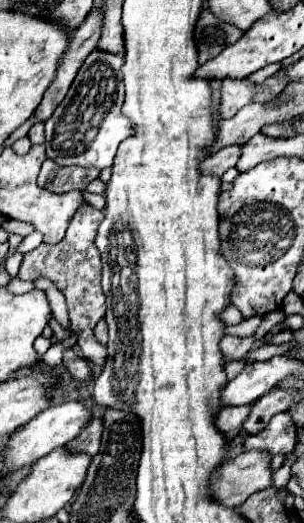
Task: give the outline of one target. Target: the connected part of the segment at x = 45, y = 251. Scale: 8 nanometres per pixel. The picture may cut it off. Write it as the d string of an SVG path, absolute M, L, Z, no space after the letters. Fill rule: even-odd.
M83 204L77 212L75 218L71 220L67 234L63 242L59 244L39 244L39 248L31 250L25 254L25 260L21 264L19 276L23 280L35 280L39 274L55 282L55 286L63 292L69 308L69 318L71 318L71 330L79 332L79 348L83 350L83 356L99 366L103 366L107 358L105 346L95 342L93 338L93 326L103 318L105 314L105 296L101 290L101 258L99 250L95 248L95 230L99 222L103 220L103 212L95 210L91 204Z

